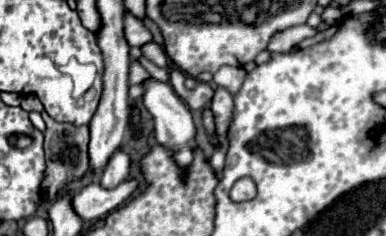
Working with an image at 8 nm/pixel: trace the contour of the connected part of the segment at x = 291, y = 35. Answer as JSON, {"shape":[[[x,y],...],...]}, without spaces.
{"shape":[[[300,24],[300,26],[292,26],[280,34],[276,34],[270,44],[268,44],[268,50],[270,52],[288,52],[290,48],[294,48],[296,44],[300,44],[302,40],[306,38],[312,38],[316,36],[316,28],[308,26],[308,24]]]}

